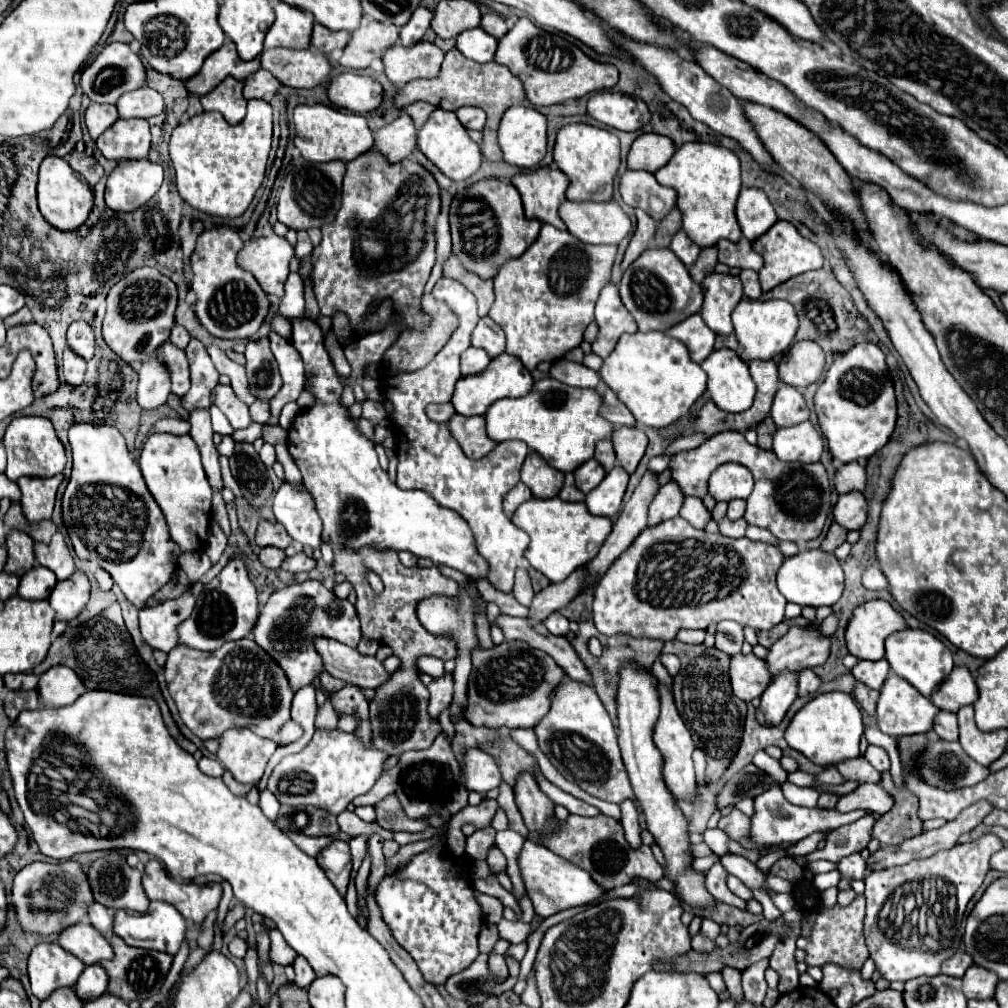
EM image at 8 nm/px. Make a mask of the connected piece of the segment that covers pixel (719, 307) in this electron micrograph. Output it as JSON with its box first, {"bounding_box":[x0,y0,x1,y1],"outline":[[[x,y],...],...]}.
{"bounding_box":[701,274,743,336],"outline":[[[709,274],[701,282],[705,302],[701,308],[701,316],[705,324],[721,336],[729,336],[733,332],[731,312],[743,298],[743,284],[737,276],[731,274]]]}

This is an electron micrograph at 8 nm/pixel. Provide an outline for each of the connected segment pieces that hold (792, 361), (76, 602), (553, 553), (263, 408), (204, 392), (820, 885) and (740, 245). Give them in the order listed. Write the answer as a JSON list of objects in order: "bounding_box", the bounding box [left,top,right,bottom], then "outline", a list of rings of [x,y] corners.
[{"bounding_box":[779,340,825,388],"outline":[[[813,340],[795,342],[779,362],[779,378],[795,388],[817,382],[825,368],[825,352]]]},{"bounding_box":[49,572,89,622],"outline":[[[75,572],[71,578],[57,582],[49,596],[49,604],[55,610],[55,620],[69,622],[77,618],[89,600],[89,580],[83,572]]]},{"bounding_box":[511,498,613,582],"outline":[[[531,498],[517,508],[511,520],[531,538],[529,548],[525,550],[525,558],[551,582],[563,582],[573,570],[593,560],[601,550],[605,538],[611,534],[613,526],[609,518],[593,516],[587,510],[585,502],[565,502],[561,498]]]},{"bounding_box":[249,400,271,424],"outline":[[[257,400],[257,402],[253,402],[253,404],[249,406],[249,410],[251,410],[251,418],[253,418],[255,422],[266,424],[269,421],[269,418],[271,418],[269,400],[267,400],[267,402],[263,402],[263,400]]]},{"bounding_box":[183,338,219,410],"outline":[[[191,338],[189,346],[185,348],[185,354],[191,368],[191,390],[183,396],[183,406],[187,410],[209,408],[209,392],[217,386],[219,374],[207,354],[207,348],[197,338]]]},{"bounding_box":[814,870,841,892],"outline":[[[833,870],[831,872],[817,874],[814,877],[814,883],[816,887],[823,892],[824,890],[837,886],[837,883],[841,879],[841,875],[838,870]]]},{"bounding_box":[717,238,763,272],"outline":[[[741,238],[739,242],[721,240],[717,248],[719,248],[719,262],[727,266],[751,268],[757,272],[763,268],[763,256],[751,248],[751,242],[747,238]]]}]

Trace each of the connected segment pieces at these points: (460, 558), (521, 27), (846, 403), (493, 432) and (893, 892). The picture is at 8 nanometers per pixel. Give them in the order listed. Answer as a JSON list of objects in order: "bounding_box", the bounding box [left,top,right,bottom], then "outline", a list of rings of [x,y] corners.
[{"bounding_box":[287,322,489,578],"outline":[[[309,322],[309,324],[313,324],[313,328],[305,328],[307,336],[311,336],[309,340],[305,340],[309,344],[301,344],[301,340],[295,338],[295,348],[305,362],[305,382],[307,382],[305,390],[315,396],[315,404],[305,410],[299,410],[299,414],[295,416],[289,438],[287,438],[287,448],[295,464],[299,466],[305,488],[313,496],[317,512],[323,520],[323,540],[337,542],[337,544],[351,544],[353,548],[361,548],[363,544],[369,544],[377,548],[391,548],[397,552],[409,550],[417,558],[429,558],[435,564],[451,566],[471,578],[487,578],[489,564],[477,552],[475,538],[469,530],[469,524],[461,516],[457,516],[457,512],[437,506],[437,502],[433,502],[433,498],[427,492],[401,490],[395,482],[389,480],[387,472],[381,470],[373,442],[359,430],[359,420],[351,418],[349,406],[341,402],[343,382],[329,358],[329,352],[323,346],[323,330],[315,322]]]},{"bounding_box":[495,16,619,106],"outline":[[[525,16],[519,18],[517,24],[499,40],[495,60],[509,66],[509,70],[525,82],[527,98],[535,106],[563,104],[569,98],[581,98],[589,92],[613,88],[619,80],[619,70],[613,64],[603,64],[589,58],[581,48],[565,40],[561,34],[547,32]]]},{"bounding_box":[815,342,897,464],"outline":[[[861,342],[849,352],[843,352],[831,364],[815,394],[815,412],[833,458],[847,464],[879,452],[889,442],[897,420],[893,382],[881,348]]]},{"bounding_box":[485,378,615,472],"outline":[[[543,378],[533,384],[533,390],[527,396],[521,398],[501,398],[499,402],[493,402],[489,410],[485,412],[487,420],[487,434],[495,442],[503,440],[521,440],[525,442],[533,452],[541,454],[553,468],[561,472],[573,472],[577,466],[593,458],[595,444],[601,440],[607,440],[613,436],[615,426],[601,416],[603,396],[597,392],[597,388],[583,390],[583,388],[571,388],[555,378]]]},{"bounding_box":[865,834,1003,982],"outline":[[[985,834],[973,842],[957,844],[951,850],[941,850],[929,858],[913,860],[905,866],[893,866],[885,870],[873,870],[865,876],[865,900],[867,900],[867,914],[865,914],[865,940],[871,952],[871,958],[877,964],[877,970],[889,982],[901,980],[907,982],[917,976],[937,976],[941,964],[951,958],[961,948],[963,936],[963,914],[971,896],[983,884],[983,878],[989,868],[989,858],[1003,848],[1003,842],[993,836]]]}]

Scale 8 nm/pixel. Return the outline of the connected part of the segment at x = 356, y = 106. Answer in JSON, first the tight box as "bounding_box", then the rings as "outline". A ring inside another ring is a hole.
{"bounding_box":[327,72,383,112],"outline":[[[351,72],[335,76],[327,92],[335,106],[351,112],[373,112],[383,102],[383,86],[377,80]]]}

